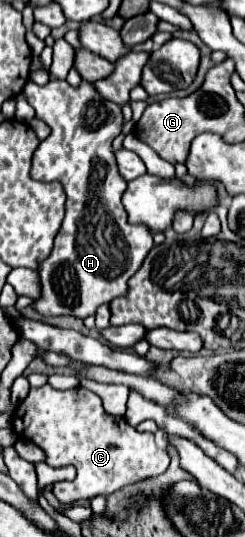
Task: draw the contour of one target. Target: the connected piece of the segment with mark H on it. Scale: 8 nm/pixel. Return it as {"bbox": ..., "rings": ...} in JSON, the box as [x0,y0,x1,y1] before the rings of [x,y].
{"bbox":[24,80,142,318],"rings":[[[82,80],[78,88],[72,88],[68,82],[48,82],[46,86],[36,86],[34,82],[28,82],[24,86],[24,96],[36,110],[36,118],[44,120],[50,126],[50,136],[38,144],[38,150],[34,150],[30,176],[44,182],[58,180],[68,196],[64,220],[54,238],[54,250],[50,252],[50,258],[46,258],[46,262],[42,262],[42,266],[38,266],[36,270],[40,278],[40,298],[32,302],[32,308],[42,316],[68,314],[76,318],[88,318],[96,314],[98,306],[110,304],[114,298],[126,296],[126,280],[142,264],[138,256],[140,228],[128,222],[126,210],[120,202],[126,190],[126,180],[118,174],[112,150],[112,138],[120,134],[120,126],[124,120],[122,110],[118,104],[98,96],[98,92],[86,80]]]}

